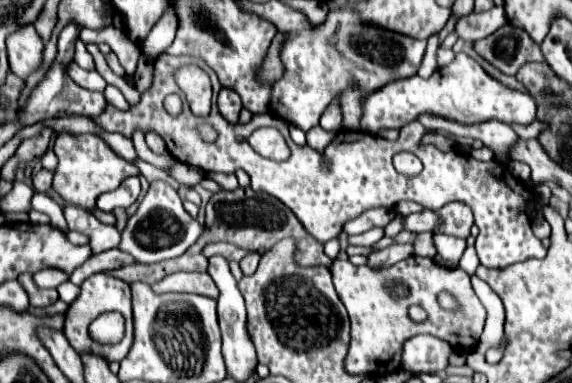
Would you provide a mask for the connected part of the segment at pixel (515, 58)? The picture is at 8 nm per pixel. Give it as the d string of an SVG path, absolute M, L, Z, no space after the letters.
M504 25L486 39L474 41L474 51L504 75L516 75L524 63L544 61L540 45L536 45L524 29L514 25Z

